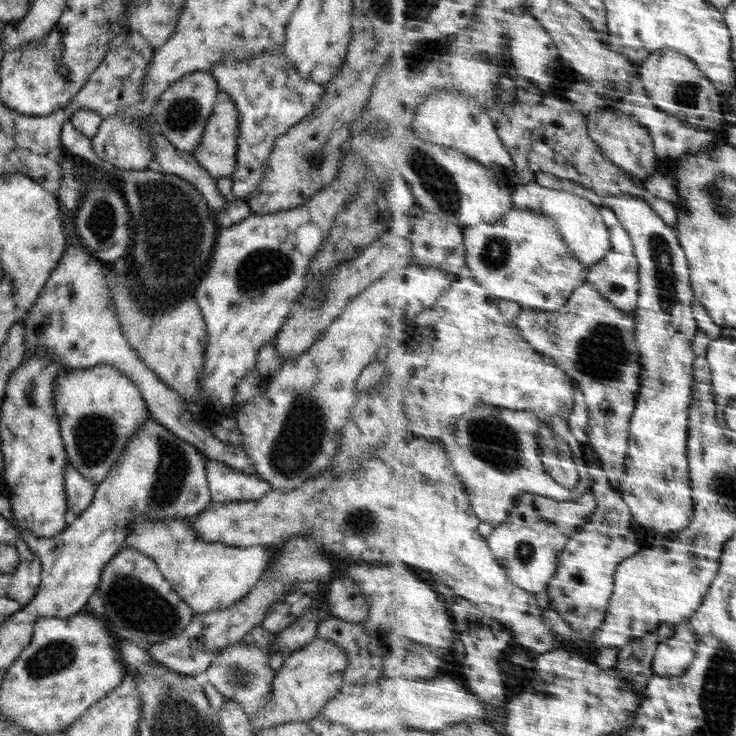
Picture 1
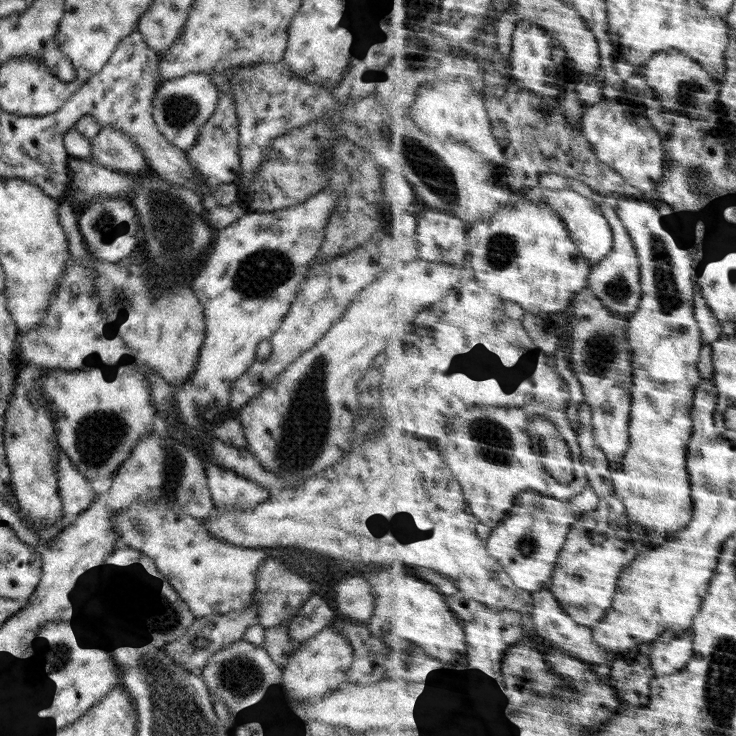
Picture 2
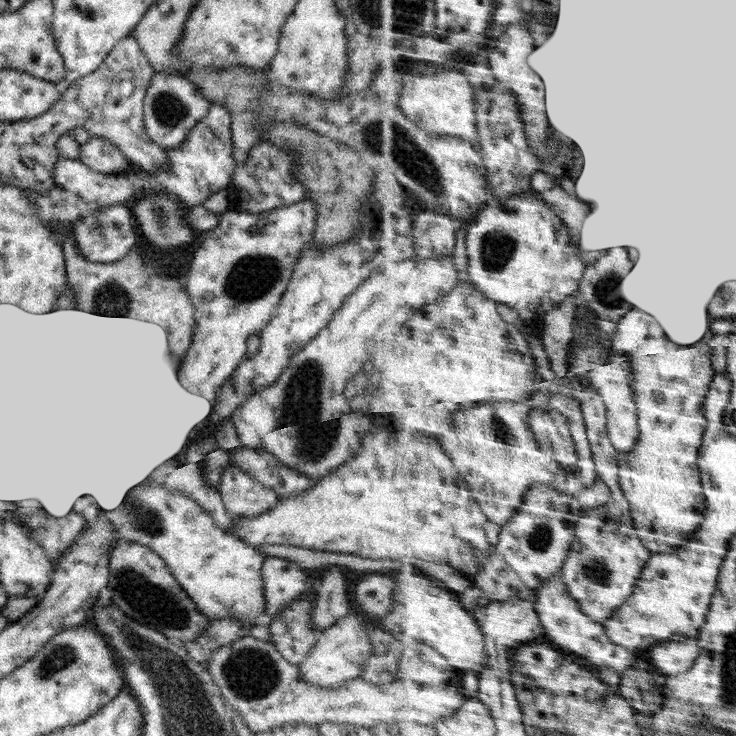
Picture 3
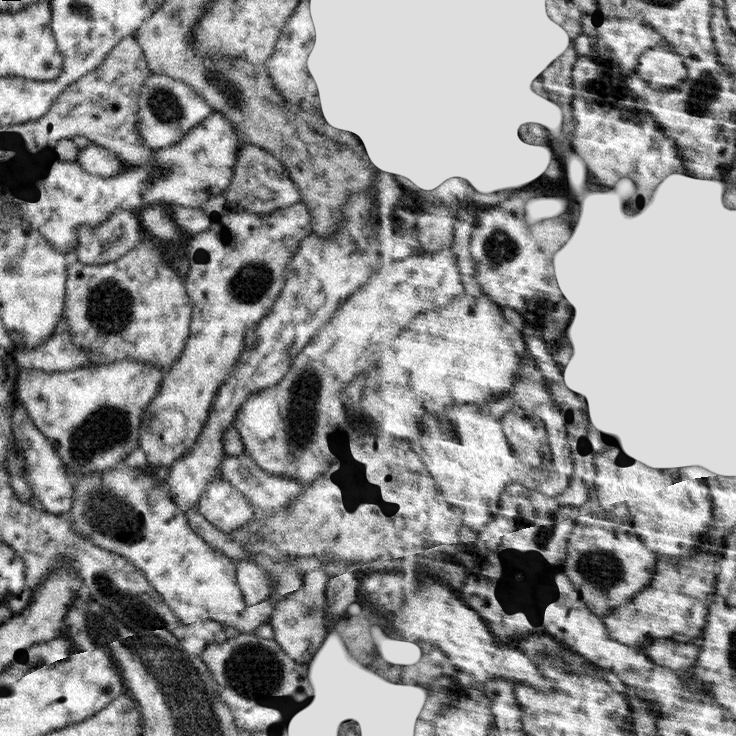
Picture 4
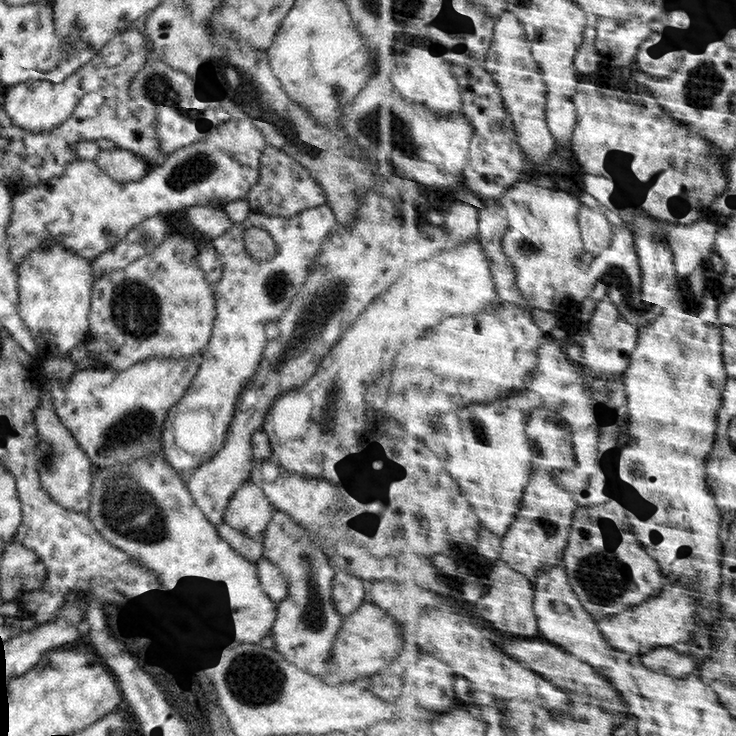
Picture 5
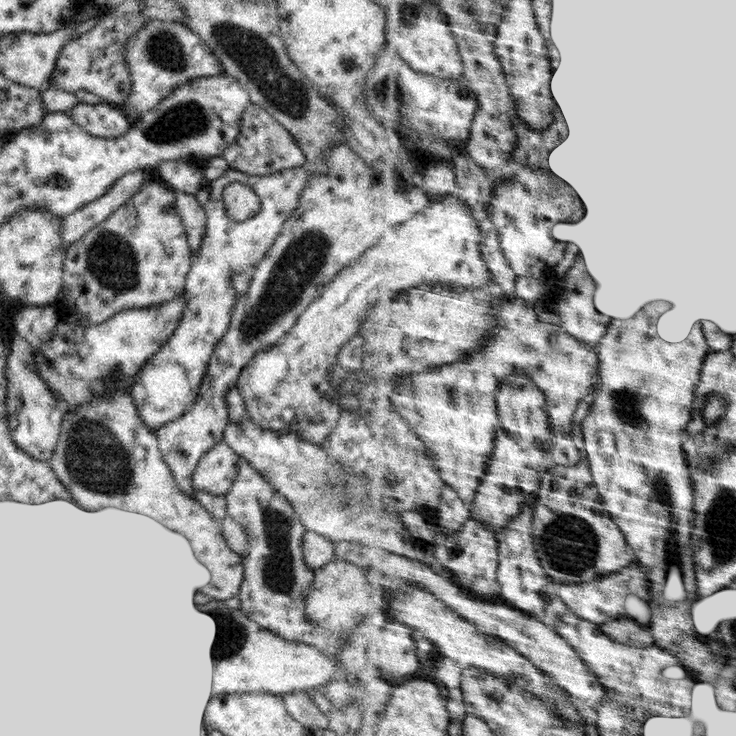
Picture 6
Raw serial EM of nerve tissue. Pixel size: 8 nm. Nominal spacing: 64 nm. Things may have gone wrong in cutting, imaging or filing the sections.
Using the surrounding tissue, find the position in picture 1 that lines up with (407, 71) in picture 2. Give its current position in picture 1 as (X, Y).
(407, 71)

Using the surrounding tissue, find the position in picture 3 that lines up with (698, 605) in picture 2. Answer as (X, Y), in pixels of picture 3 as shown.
(708, 603)

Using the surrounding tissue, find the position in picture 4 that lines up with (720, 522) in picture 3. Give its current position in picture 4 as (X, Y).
(722, 520)

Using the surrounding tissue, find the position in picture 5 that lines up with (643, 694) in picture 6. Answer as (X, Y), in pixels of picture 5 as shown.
(681, 724)

